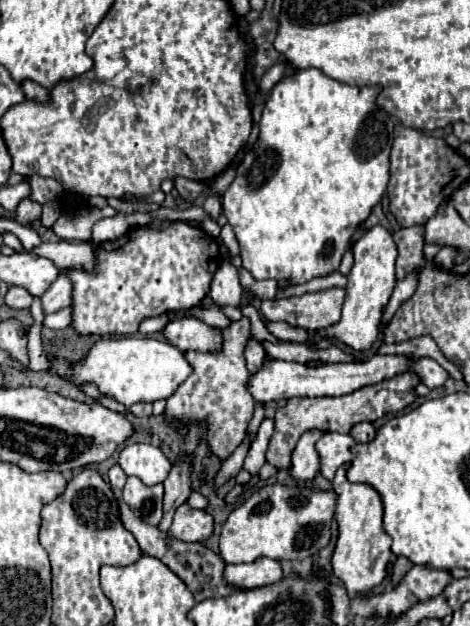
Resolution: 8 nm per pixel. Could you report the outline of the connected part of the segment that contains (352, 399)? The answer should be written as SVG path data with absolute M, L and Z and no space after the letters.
M400 372L388 380L376 382L372 386L358 388L356 392L344 396L320 396L320 398L290 398L284 408L276 410L274 416L274 434L270 438L270 448L266 452L266 460L276 468L290 466L290 454L298 442L298 438L308 430L322 430L322 432L350 432L350 428L358 422L374 422L386 414L400 412L408 404L416 400L414 388L420 384L420 378L414 372Z

